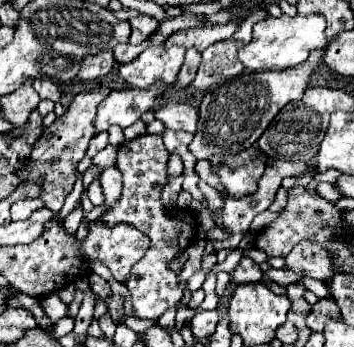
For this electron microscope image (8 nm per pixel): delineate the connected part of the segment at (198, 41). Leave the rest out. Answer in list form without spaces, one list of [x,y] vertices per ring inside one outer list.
[[[231,20],[223,26],[213,26],[213,28],[183,28],[183,30],[173,32],[165,40],[165,48],[171,44],[181,44],[183,48],[197,48],[199,52],[203,52],[207,46],[211,46],[219,40],[231,38],[231,34],[237,28],[239,28],[239,24],[235,20]]]

